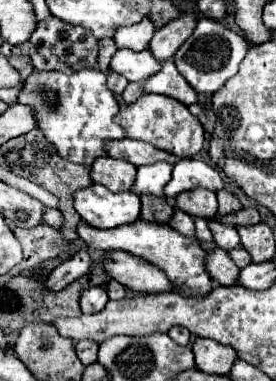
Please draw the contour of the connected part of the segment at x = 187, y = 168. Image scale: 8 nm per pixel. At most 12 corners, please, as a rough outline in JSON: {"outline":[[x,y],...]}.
{"outline":[[179,159],[165,195],[223,189],[217,169],[199,159]]}

